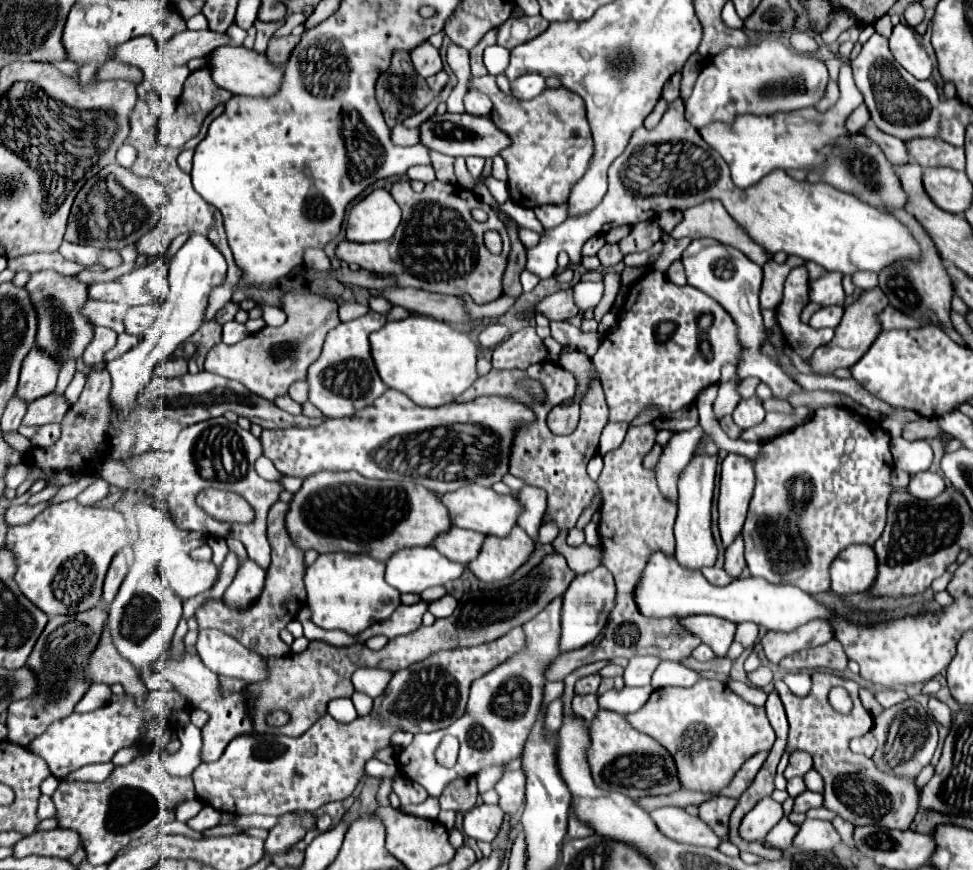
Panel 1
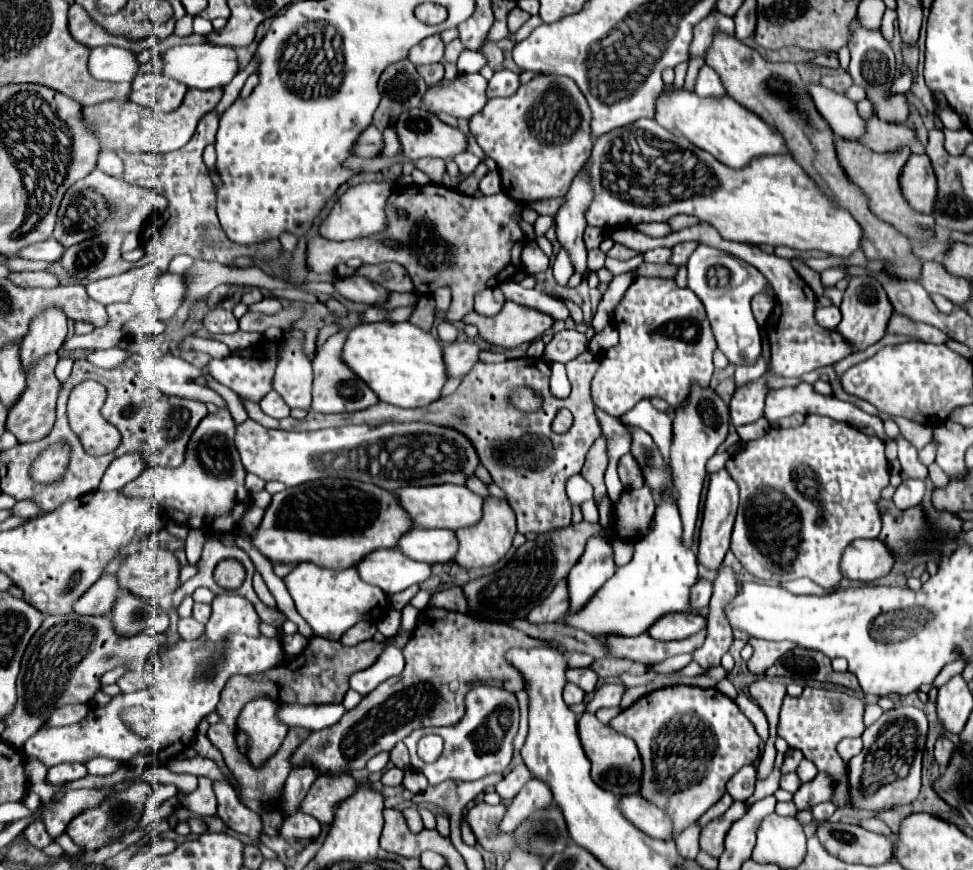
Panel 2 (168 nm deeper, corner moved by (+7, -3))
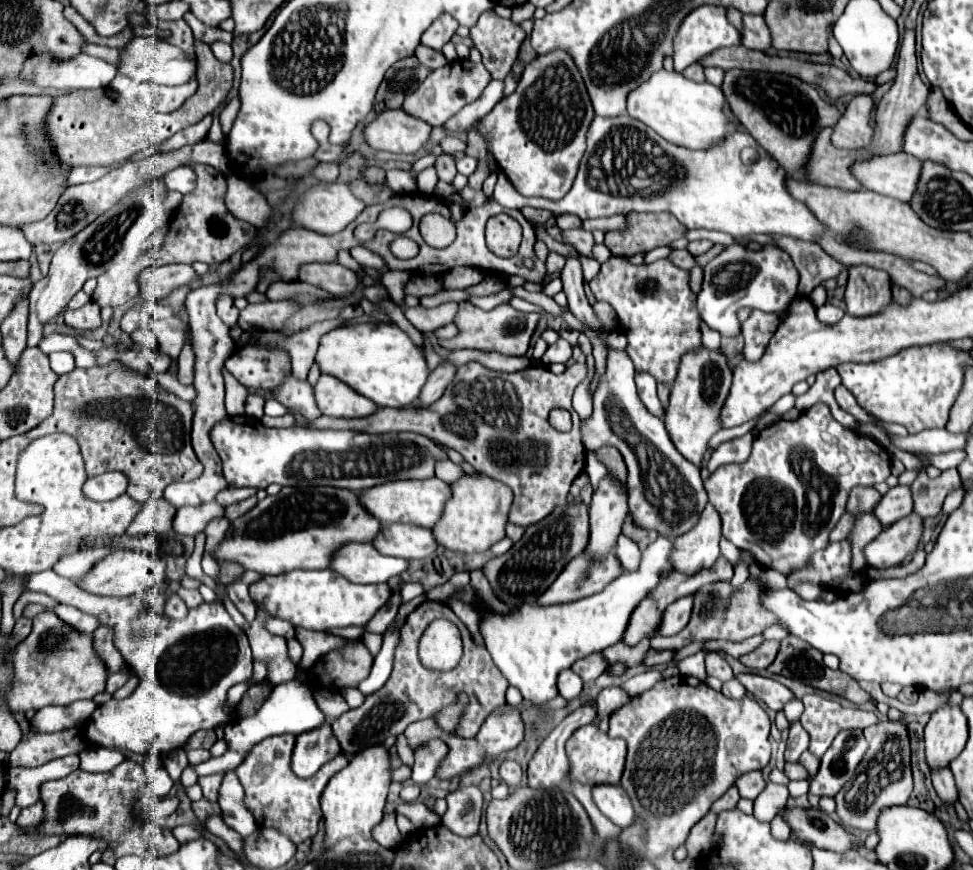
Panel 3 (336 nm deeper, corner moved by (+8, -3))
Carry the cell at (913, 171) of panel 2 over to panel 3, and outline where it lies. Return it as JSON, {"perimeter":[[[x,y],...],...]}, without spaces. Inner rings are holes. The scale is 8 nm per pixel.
{"perimeter":[[[903,151],[883,157],[875,155],[867,161],[857,161],[851,165],[851,175],[855,175],[863,189],[905,203],[909,203],[915,193],[919,173],[921,161]]]}

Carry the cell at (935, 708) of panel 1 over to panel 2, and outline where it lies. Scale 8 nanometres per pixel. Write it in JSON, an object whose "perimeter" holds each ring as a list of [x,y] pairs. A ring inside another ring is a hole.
{"perimeter":[[[938,737],[938,741],[936,741],[936,747],[934,747],[934,757],[936,757],[936,761],[940,763],[940,765],[946,765],[948,761],[950,761],[950,757],[952,757],[952,749],[954,749],[954,745],[952,745],[952,741],[948,739],[948,737]]]}

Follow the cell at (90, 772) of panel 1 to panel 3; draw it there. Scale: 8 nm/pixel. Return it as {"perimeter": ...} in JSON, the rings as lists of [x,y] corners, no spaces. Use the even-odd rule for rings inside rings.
{"perimeter":[[[89,747],[79,757],[81,757],[81,769],[93,771],[93,773],[109,771],[123,761],[121,753],[109,751],[109,749],[103,749],[103,747]]]}

